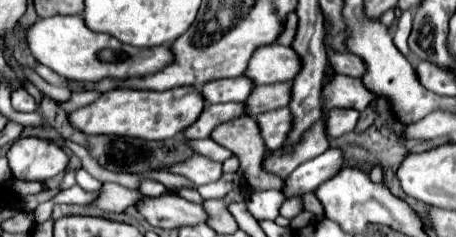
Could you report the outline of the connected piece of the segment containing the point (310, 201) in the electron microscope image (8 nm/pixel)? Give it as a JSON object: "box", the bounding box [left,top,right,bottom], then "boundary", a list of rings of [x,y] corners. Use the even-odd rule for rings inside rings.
{"box":[303,194,325,214],"boundary":[[[303,194],[303,204],[305,204],[305,210],[309,210],[313,214],[325,214],[323,204],[321,204],[321,200],[317,200],[315,194]]]}

